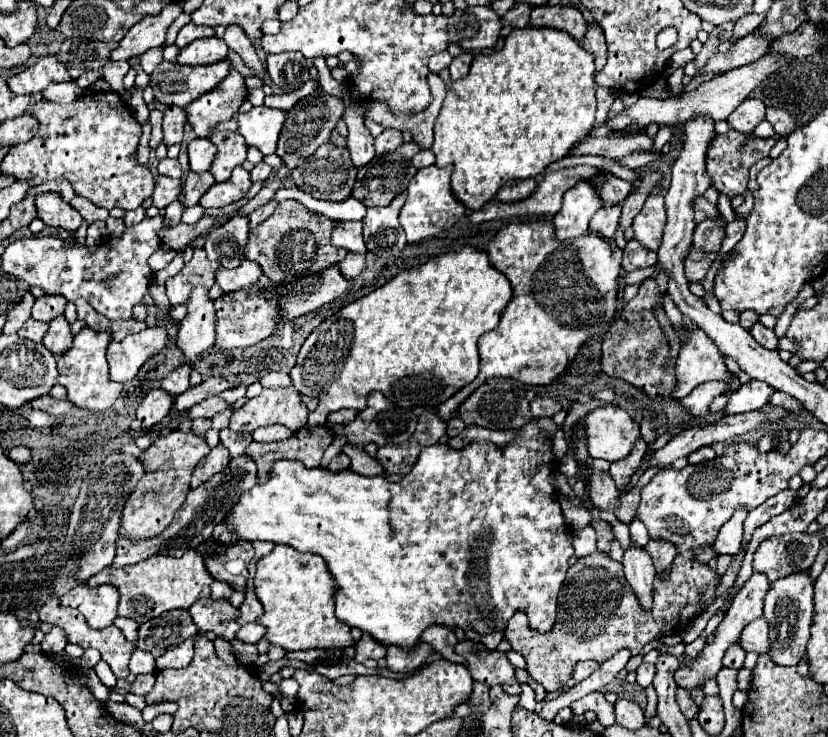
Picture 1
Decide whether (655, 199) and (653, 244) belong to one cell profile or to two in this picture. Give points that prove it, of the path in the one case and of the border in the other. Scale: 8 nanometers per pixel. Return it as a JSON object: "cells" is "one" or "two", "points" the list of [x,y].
{"cells":"one","points":[[655,223]]}

